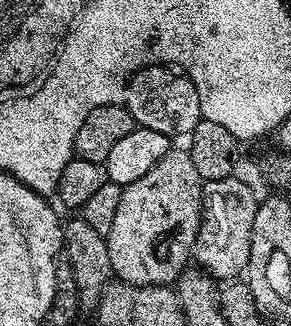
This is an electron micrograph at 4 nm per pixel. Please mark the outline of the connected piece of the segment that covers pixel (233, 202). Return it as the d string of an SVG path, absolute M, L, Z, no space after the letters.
M238 177L208 180L201 188L201 224L197 234L195 263L218 281L233 281L244 276L251 257L251 229L259 195Z

